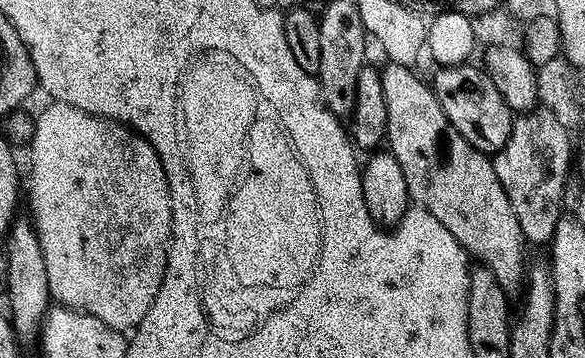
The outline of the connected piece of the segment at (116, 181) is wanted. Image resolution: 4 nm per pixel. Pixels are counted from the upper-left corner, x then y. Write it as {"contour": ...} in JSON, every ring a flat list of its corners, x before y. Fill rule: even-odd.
{"contour":[[54,101,42,114,37,114,34,135,28,142,28,148,30,148,30,203,34,211,32,220,35,229,38,230,38,238,44,251,44,267,48,267,48,287,51,298,59,306,78,309,81,313,100,319,100,323,108,323,108,327,113,329,119,331,137,329,144,315,148,315,160,291,172,240,172,195,160,155,154,150,152,143,148,143,145,135,135,133,129,125,121,125,118,121,109,121,106,117,85,113,76,107,64,104,63,101]]}

